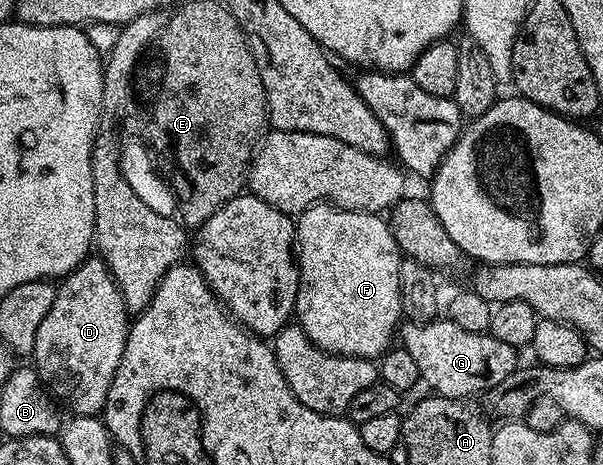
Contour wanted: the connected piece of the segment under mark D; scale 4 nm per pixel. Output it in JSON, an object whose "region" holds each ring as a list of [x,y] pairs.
{"region":[[[99,257],[85,258],[56,288],[51,310],[35,333],[31,363],[52,398],[65,402],[73,415],[97,415],[104,412],[115,369],[119,369],[131,315],[111,269]]]}

